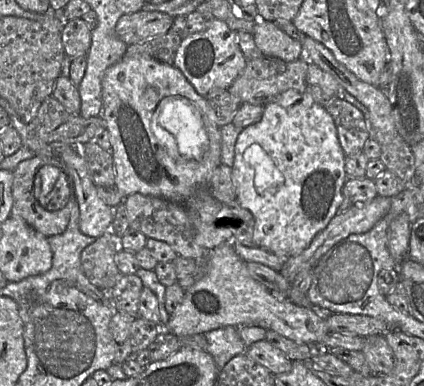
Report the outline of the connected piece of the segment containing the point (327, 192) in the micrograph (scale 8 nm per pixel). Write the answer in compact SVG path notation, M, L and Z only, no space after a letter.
M307 87L305 92L289 90L275 102L266 105L261 120L239 134L231 167L236 200L252 213L255 220L253 240L257 247L282 258L304 251L338 214L343 200L343 186L348 178L345 159L333 118L314 101Z

